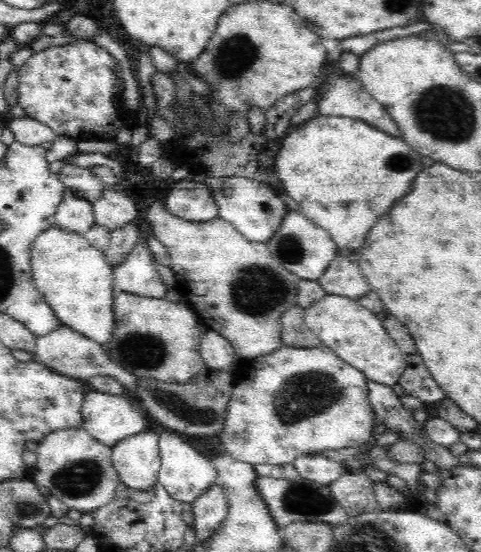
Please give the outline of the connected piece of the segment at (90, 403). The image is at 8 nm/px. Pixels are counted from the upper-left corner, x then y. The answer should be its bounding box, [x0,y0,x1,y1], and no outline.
[81,389,150,446]

